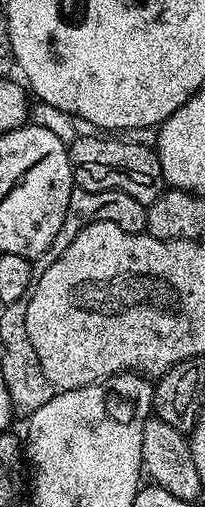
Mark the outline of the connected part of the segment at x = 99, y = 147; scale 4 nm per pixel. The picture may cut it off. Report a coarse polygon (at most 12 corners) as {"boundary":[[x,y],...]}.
{"boundary":[[109,135],[69,145],[74,182],[146,203],[166,188],[156,152]]}

